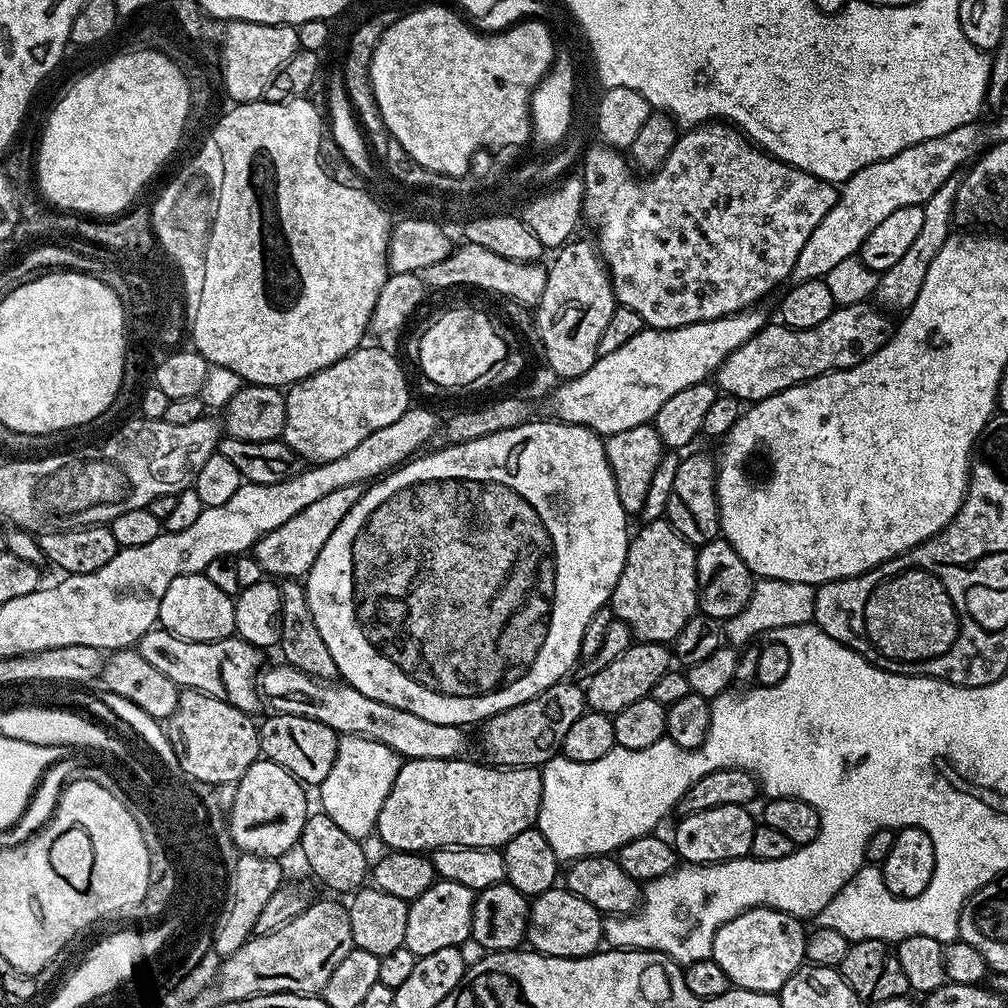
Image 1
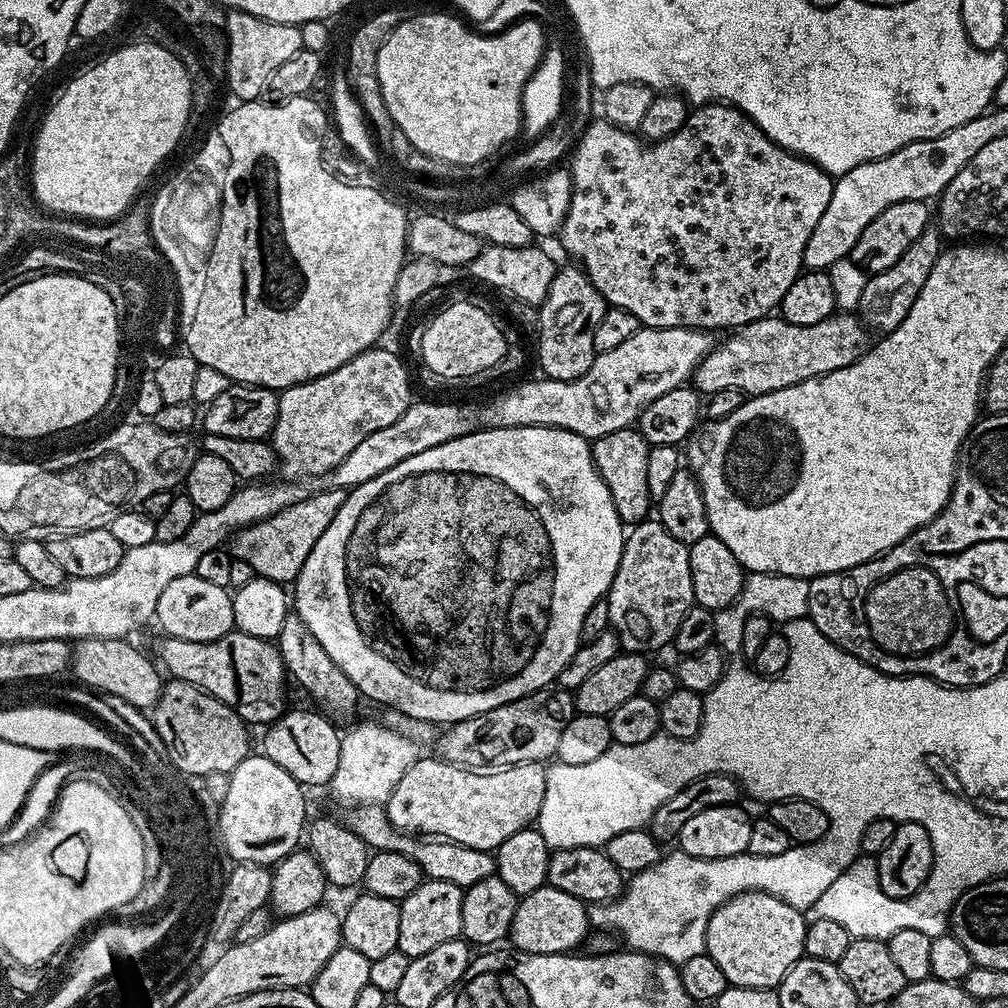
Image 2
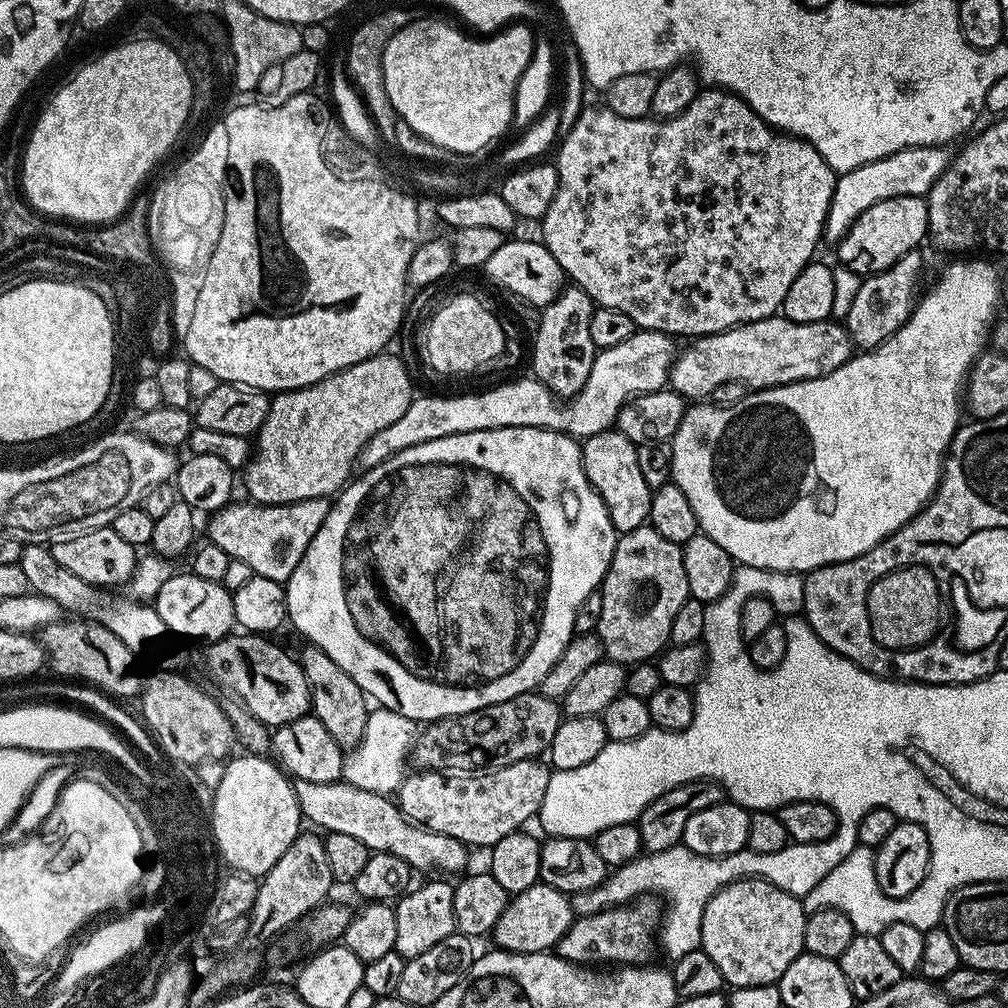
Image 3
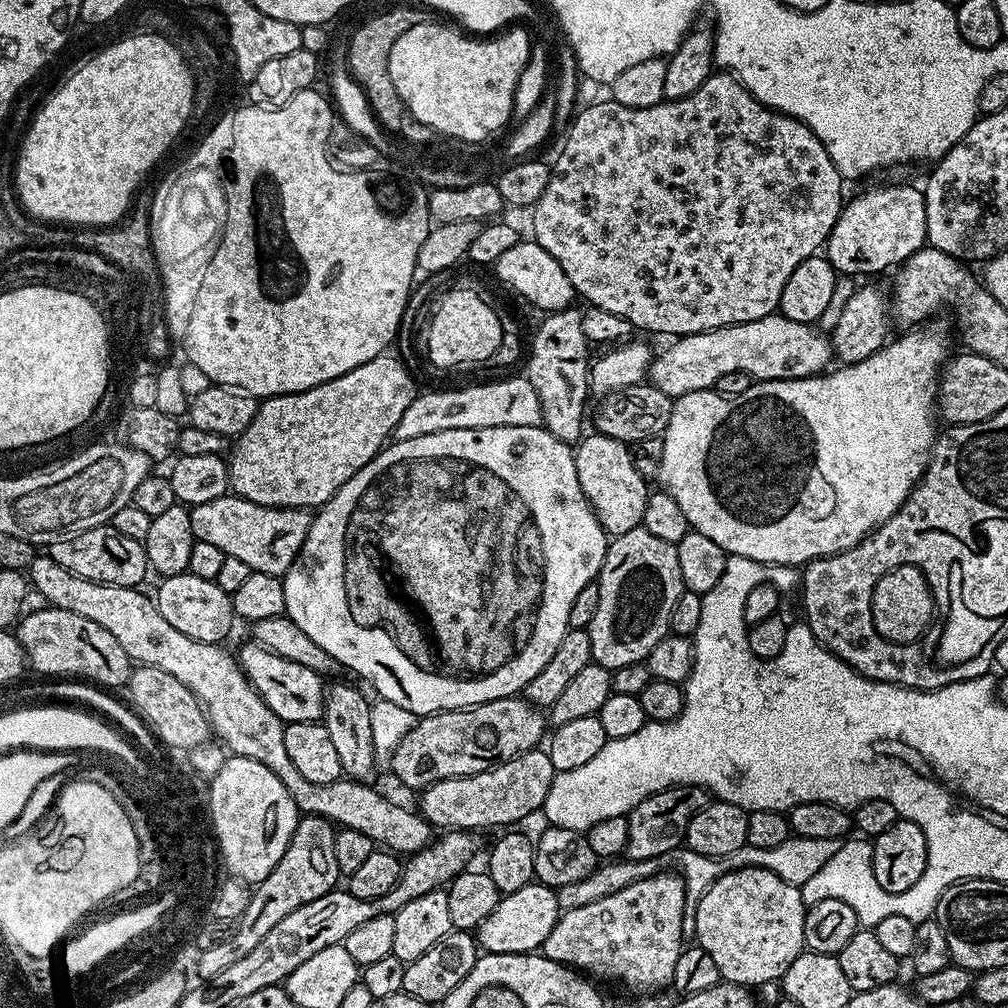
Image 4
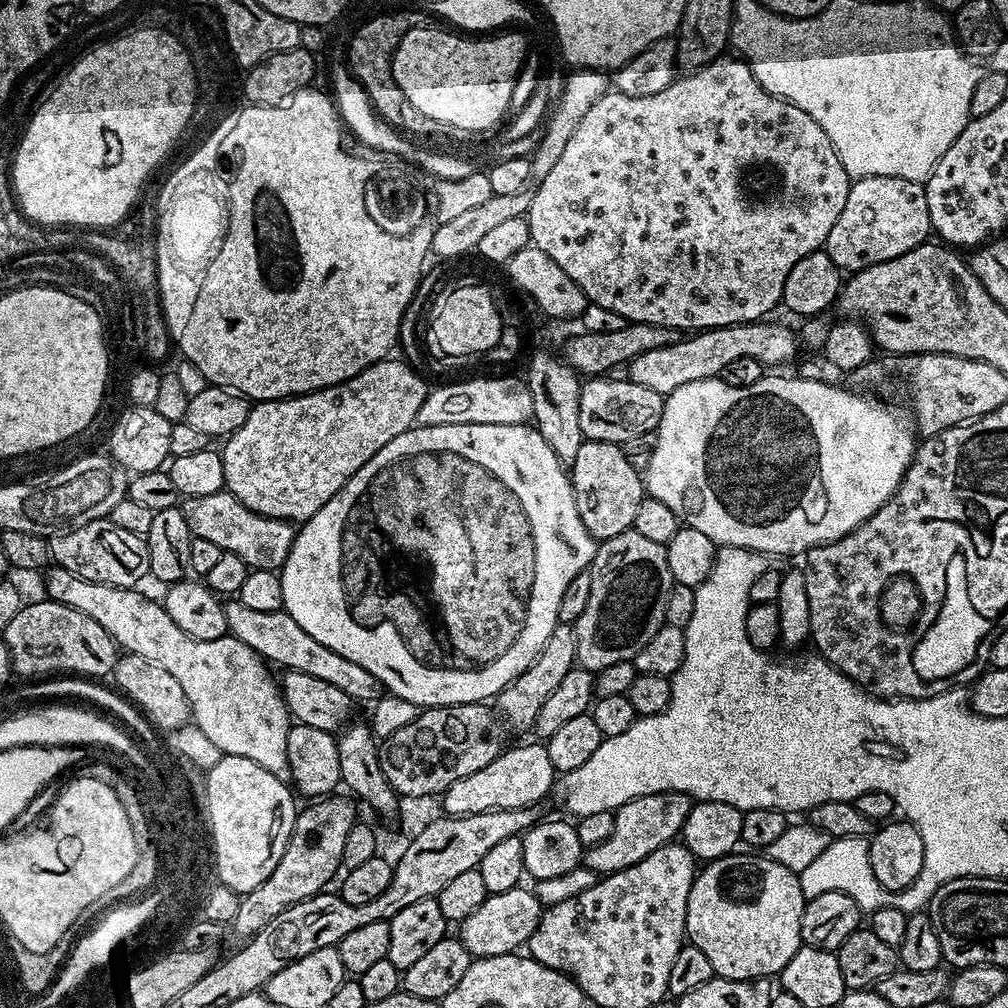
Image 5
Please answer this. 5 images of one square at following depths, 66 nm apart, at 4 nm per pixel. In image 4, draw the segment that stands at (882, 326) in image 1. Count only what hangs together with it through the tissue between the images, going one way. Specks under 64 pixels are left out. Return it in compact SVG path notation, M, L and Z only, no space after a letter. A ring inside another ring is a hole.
M773 314L771 316L763 316L754 322L742 322L741 324L731 324L725 328L715 328L709 332L695 332L689 336L677 336L671 341L672 344L665 352L657 351L652 357L652 365L648 367L647 379L650 381L651 387L662 390L662 394L671 396L685 396L686 394L694 394L698 390L706 390L707 388L715 389L718 378L722 378L722 374L731 374L734 370L742 370L743 372L752 373L753 381L759 382L761 380L805 380L807 376L821 375L829 367L828 363L833 363L834 353L832 351L831 339L825 333L821 332L819 327L803 324L802 322L790 322L790 318Z

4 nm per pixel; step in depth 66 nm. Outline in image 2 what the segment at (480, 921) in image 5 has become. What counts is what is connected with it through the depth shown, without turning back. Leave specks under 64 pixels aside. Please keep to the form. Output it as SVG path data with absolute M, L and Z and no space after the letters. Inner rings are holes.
M545 886L519 897L510 941L511 947L518 952L568 954L579 949L576 947L587 938L588 932L588 908L584 901L574 898L574 894L566 894L566 890Z

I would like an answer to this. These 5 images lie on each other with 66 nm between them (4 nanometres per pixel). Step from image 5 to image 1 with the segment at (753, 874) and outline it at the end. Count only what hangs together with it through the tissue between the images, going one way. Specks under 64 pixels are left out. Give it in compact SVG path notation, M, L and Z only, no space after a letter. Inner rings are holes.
M747 908L716 931L710 959L726 970L729 985L779 993L786 978L805 963L806 928L800 924L803 923L797 917L779 912L777 908Z

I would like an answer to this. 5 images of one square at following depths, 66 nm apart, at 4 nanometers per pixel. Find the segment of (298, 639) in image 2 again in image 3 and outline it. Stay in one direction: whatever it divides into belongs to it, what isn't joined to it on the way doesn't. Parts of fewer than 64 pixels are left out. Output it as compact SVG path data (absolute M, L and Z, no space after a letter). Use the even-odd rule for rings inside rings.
M305 643L303 647L298 653L298 661L309 682L311 715L316 716L322 726L326 726L330 738L338 742L341 750L356 748L366 731L366 718L370 711L369 697L364 695L358 682L354 682L354 678L350 678L350 674L346 674L346 670L342 670L342 666L334 662L334 658L330 658L330 654L326 654L316 644Z

